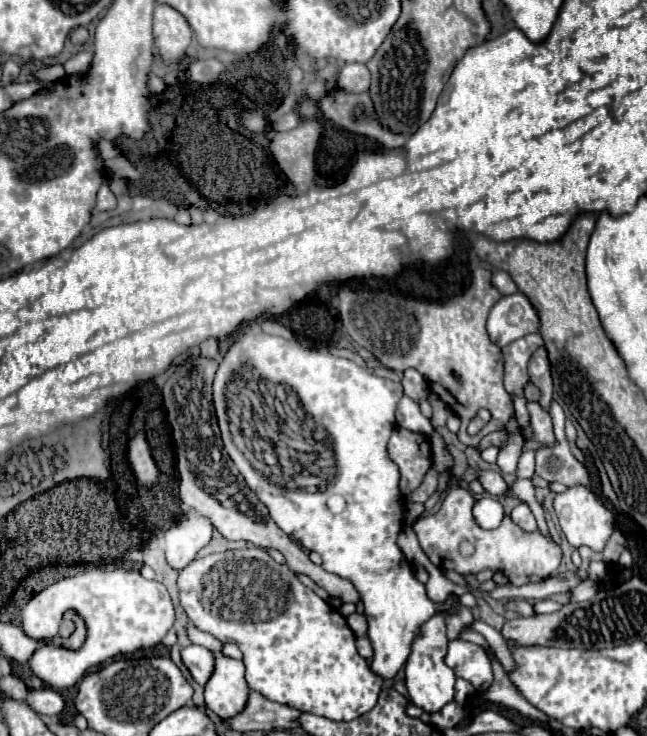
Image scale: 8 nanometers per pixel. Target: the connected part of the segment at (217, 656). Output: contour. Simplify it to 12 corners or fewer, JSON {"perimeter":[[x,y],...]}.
{"perimeter":[[214,650],[204,686],[206,708],[238,714],[248,698],[242,660]]}

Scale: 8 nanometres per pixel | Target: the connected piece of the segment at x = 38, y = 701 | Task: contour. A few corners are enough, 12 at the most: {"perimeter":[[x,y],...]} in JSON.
{"perimeter":[[52,688],[30,690],[26,698],[42,716],[56,716],[64,708]]}

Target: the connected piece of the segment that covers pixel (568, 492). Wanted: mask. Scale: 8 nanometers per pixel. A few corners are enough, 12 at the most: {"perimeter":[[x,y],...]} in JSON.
{"perimeter":[[586,488],[554,496],[566,540],[602,552],[614,516]]}

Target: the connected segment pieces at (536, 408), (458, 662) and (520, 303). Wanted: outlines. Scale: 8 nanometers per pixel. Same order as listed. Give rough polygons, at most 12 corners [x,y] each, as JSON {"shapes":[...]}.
{"shapes":[[[526,400],[532,436],[526,442],[554,444],[550,414]],[[452,640],[446,664],[477,690],[492,684],[492,660],[478,644]],[[520,292],[490,310],[486,332],[506,346],[538,332],[538,314]]]}

